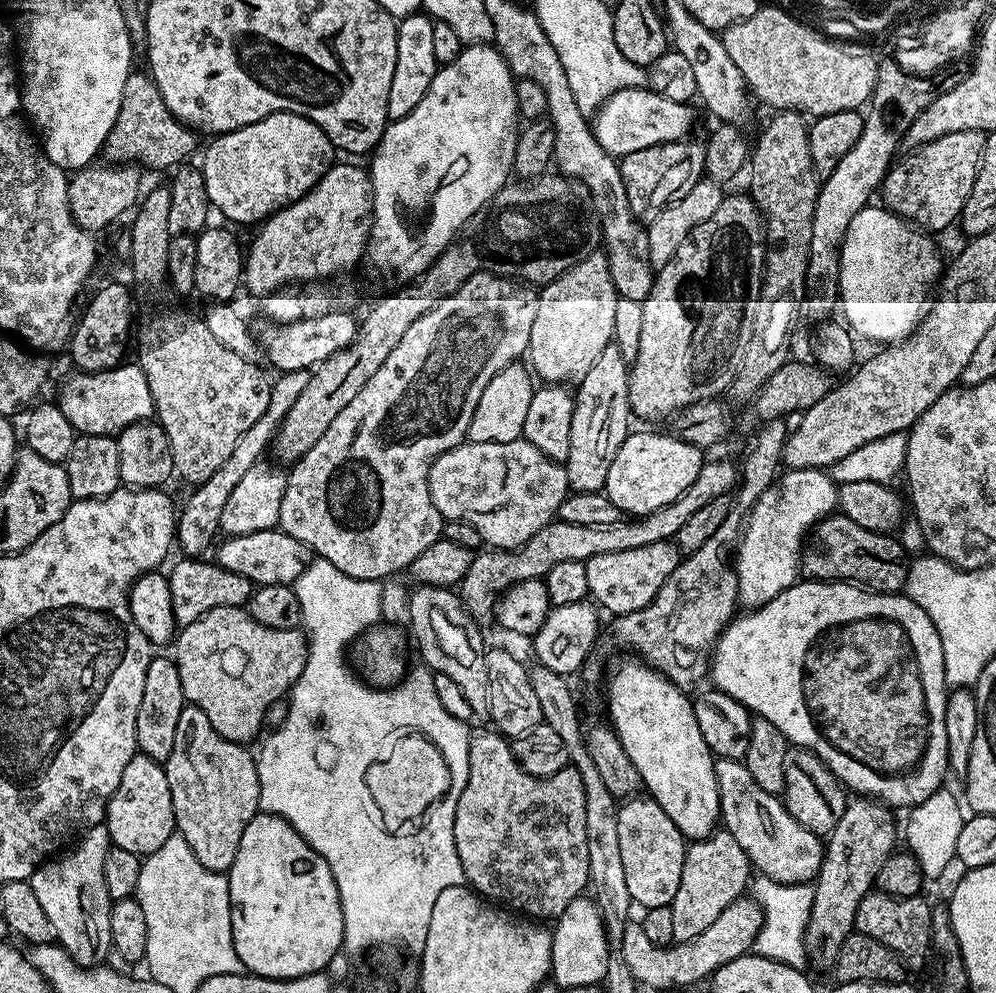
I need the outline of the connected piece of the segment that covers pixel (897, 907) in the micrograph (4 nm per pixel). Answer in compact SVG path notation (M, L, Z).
M873 890L858 906L855 931L866 934L870 938L878 938L882 946L890 946L894 954L898 954L904 961L905 969L920 968L929 963L932 952L932 904L924 901L923 895L910 898L894 898L884 892Z

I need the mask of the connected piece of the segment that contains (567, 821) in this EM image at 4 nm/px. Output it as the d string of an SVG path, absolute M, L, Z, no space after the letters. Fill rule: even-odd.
M473 727L468 733L468 777L466 786L462 790L462 798L458 798L458 810L454 810L454 846L458 854L458 862L462 862L464 879L472 891L479 892L481 896L516 914L523 914L528 918L535 918L540 922L548 922L560 916L574 898L578 898L589 887L587 862L587 836L586 836L586 791L583 790L580 772L575 766L558 770L553 776L531 776L521 770L520 765L512 759L511 755L500 756L499 748L502 737L491 727Z

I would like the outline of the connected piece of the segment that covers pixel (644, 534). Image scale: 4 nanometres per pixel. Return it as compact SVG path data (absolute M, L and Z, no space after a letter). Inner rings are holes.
M709 459L698 470L698 478L674 502L654 510L648 516L621 518L618 522L610 522L610 526L577 526L570 522L553 519L551 524L542 526L530 542L520 548L511 550L484 550L472 559L470 570L466 570L464 579L458 585L458 595L464 601L468 613L477 618L491 617L496 611L496 601L508 591L510 586L527 580L539 580L548 575L548 571L558 562L571 560L589 560L594 554L614 554L617 550L634 550L637 546L650 546L650 542L672 540L682 525L706 506L706 502L714 502L714 498L728 496L737 487L738 468L728 460Z

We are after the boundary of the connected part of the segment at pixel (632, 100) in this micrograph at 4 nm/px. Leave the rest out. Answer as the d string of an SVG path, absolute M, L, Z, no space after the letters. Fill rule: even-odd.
M647 86L623 88L596 109L594 131L608 155L623 158L650 146L685 139L696 120L692 107L691 103L670 102L670 98L662 98L662 94L653 92Z

